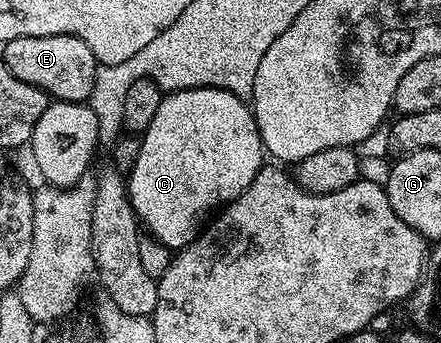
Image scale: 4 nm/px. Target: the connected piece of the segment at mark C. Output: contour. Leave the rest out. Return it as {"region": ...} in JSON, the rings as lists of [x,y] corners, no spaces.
{"region":[[[192,87],[168,92],[162,96],[154,120],[142,134],[137,161],[127,175],[129,201],[140,226],[176,253],[182,247],[188,247],[201,234],[214,212],[245,192],[264,163],[264,147],[259,137],[258,123],[252,108],[244,100],[229,90],[217,87]]]}

